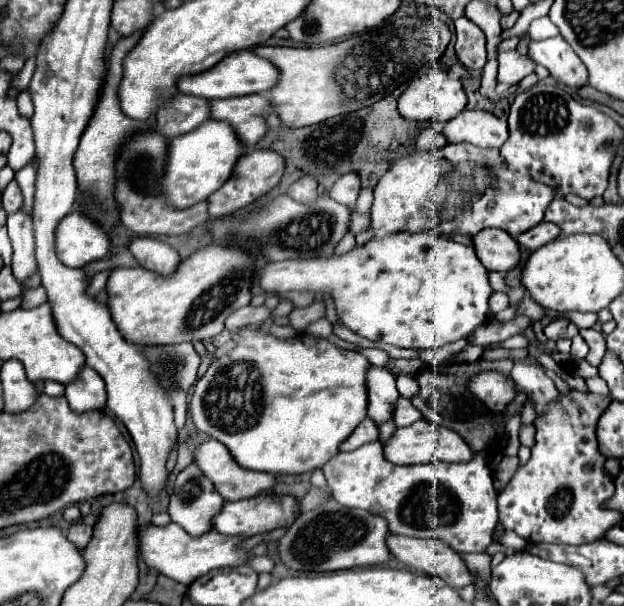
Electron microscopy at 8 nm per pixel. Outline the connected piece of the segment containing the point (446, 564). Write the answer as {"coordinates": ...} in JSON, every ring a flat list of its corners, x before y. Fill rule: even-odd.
{"coordinates":[[388,534,386,544,396,560,406,564,408,568,444,578,454,590,472,584,472,574,468,574,464,560,458,556,458,552,452,552,452,548,444,546,440,540,420,540,400,534]]}

